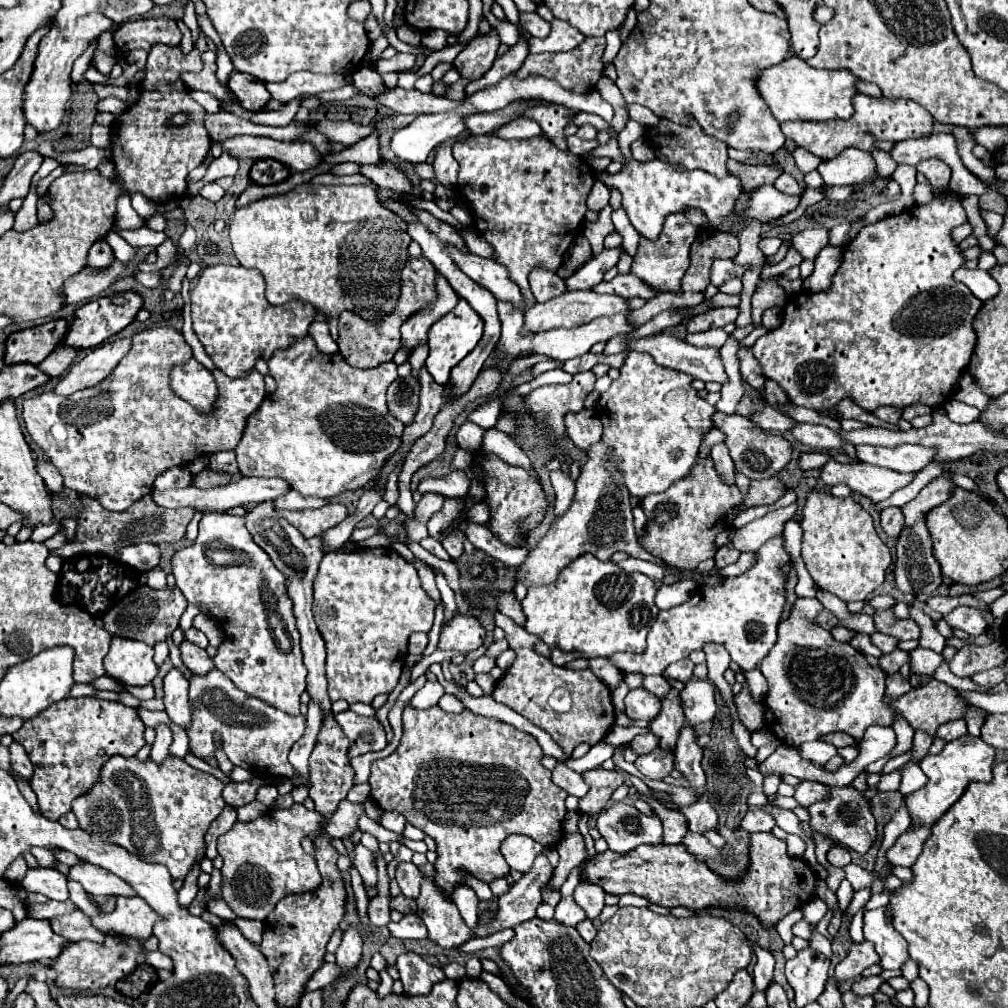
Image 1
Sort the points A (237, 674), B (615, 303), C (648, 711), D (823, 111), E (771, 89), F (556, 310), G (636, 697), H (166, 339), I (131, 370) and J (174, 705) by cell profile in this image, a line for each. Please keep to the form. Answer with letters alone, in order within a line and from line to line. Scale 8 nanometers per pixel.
A
B F
C G
D E
H I
J

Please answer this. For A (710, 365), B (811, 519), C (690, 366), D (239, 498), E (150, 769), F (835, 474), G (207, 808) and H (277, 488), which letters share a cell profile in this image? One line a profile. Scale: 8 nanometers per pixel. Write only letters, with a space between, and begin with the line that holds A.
A C
B
D H
E G
F

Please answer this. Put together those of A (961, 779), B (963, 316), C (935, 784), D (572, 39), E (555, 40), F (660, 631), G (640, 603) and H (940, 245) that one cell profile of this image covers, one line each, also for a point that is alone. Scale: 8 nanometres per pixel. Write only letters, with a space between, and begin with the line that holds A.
A C
B H
D E
F
G

